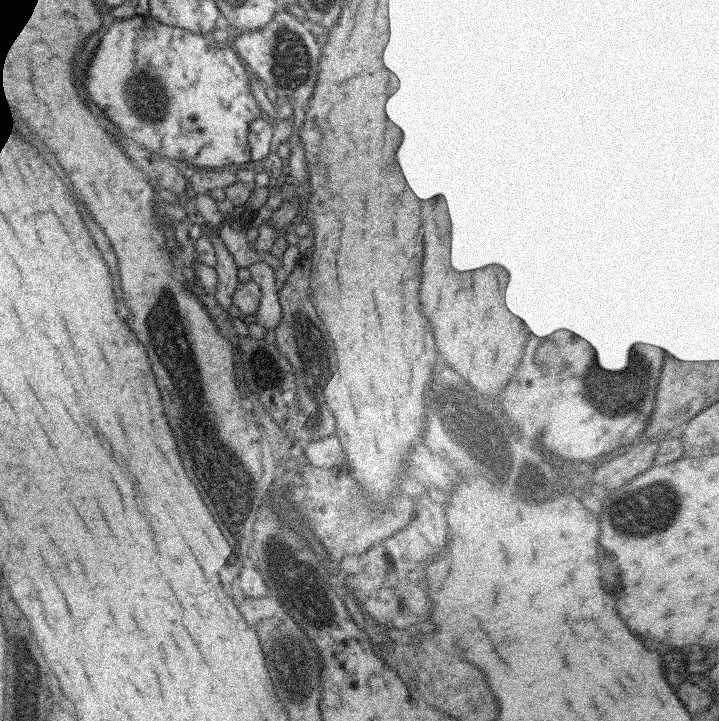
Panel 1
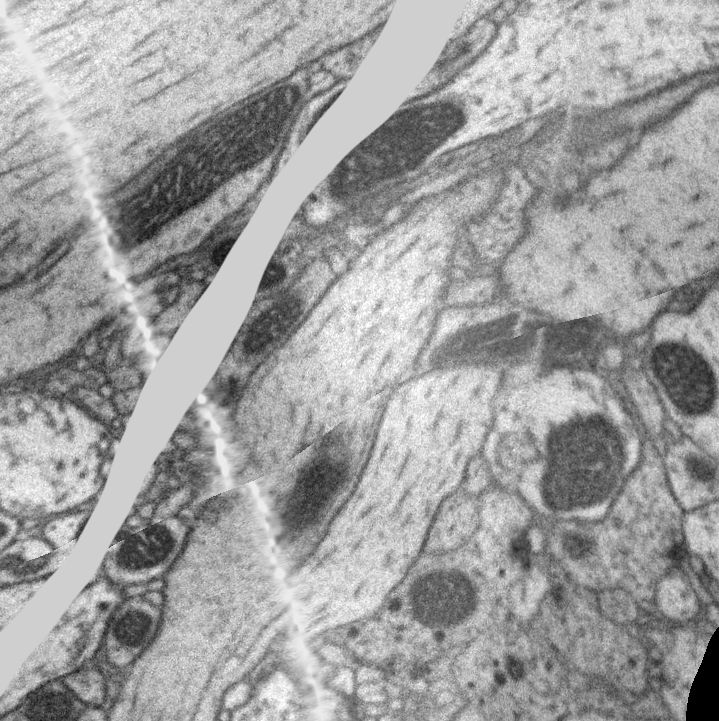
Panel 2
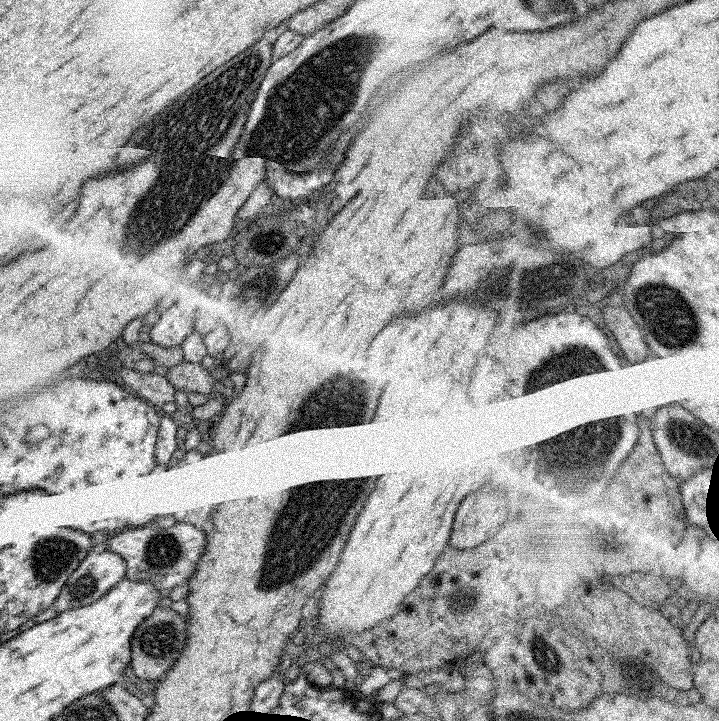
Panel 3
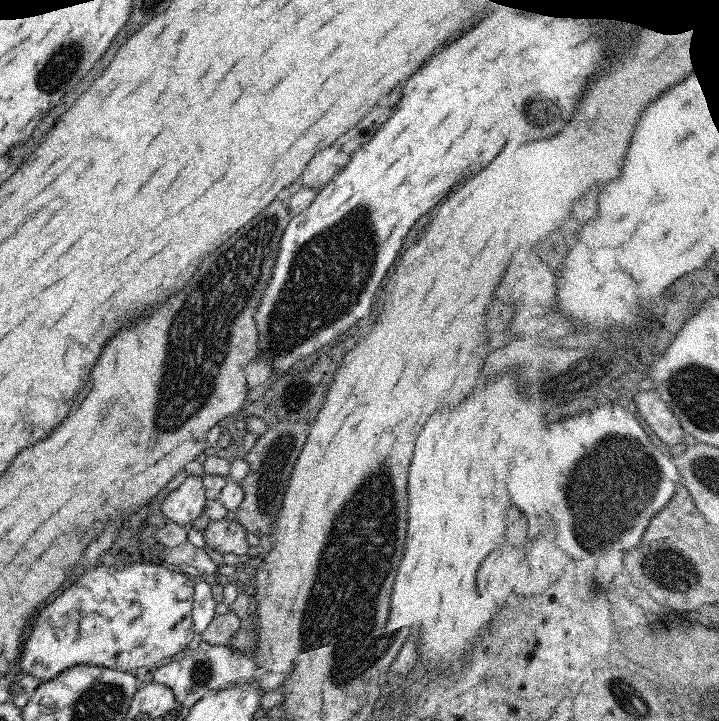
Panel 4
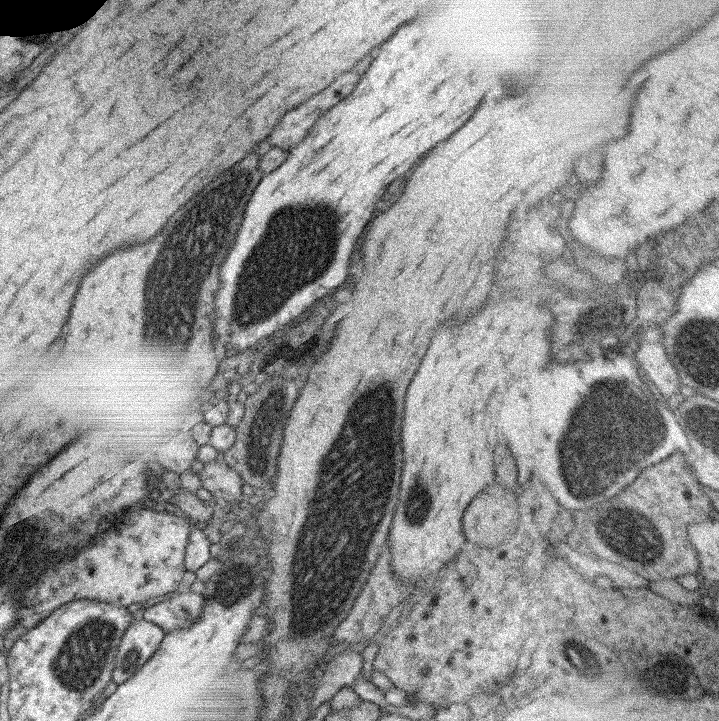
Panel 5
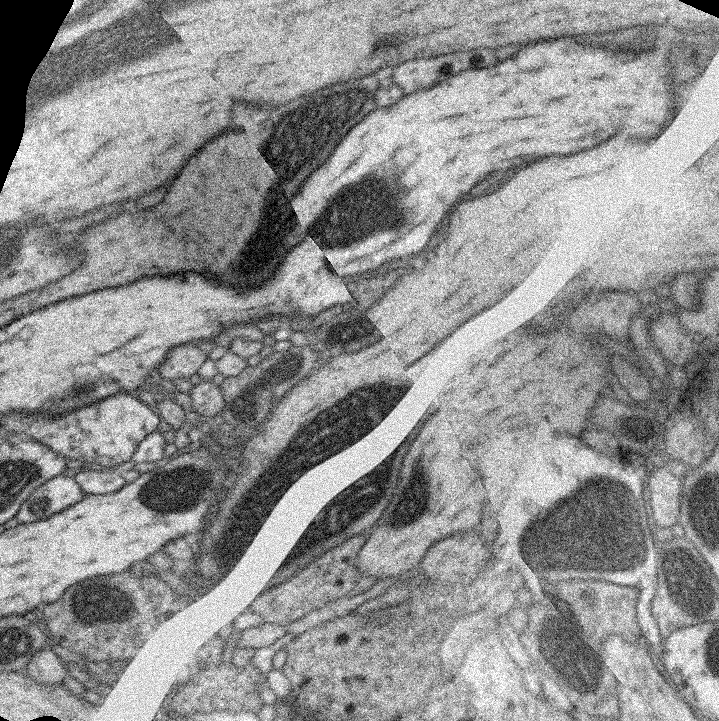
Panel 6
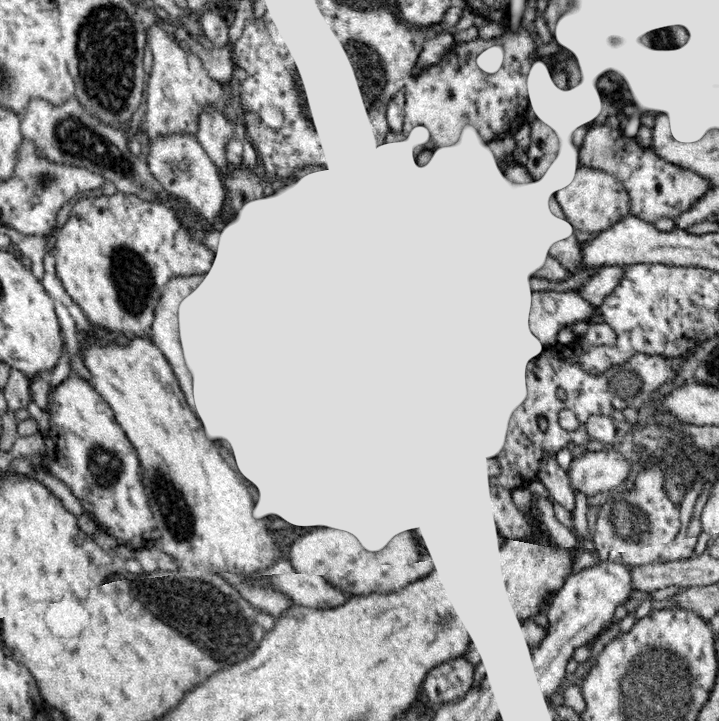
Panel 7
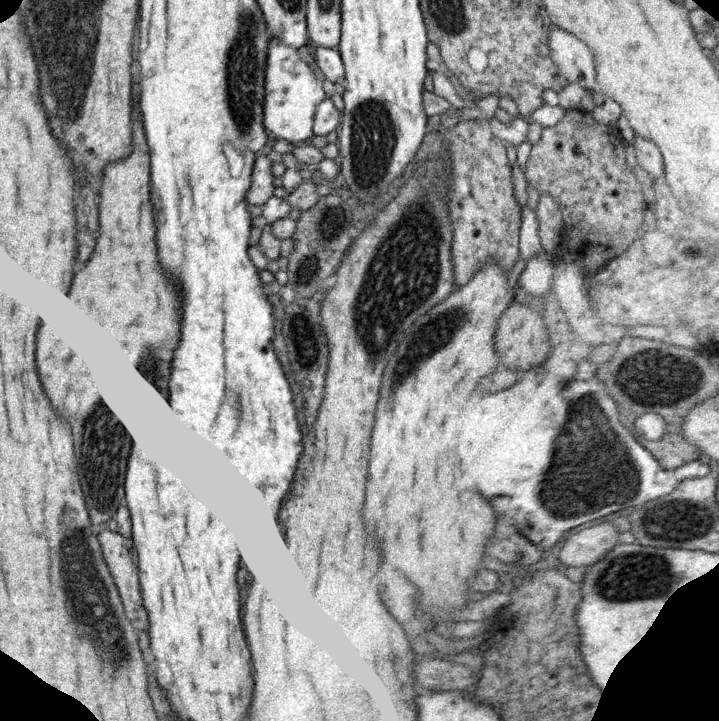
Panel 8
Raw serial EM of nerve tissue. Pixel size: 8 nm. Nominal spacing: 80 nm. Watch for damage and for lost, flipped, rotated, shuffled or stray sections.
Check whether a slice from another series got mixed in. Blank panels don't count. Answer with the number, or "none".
7

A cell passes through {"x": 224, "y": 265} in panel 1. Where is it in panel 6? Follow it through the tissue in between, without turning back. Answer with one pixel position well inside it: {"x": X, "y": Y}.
{"x": 184, "y": 361}

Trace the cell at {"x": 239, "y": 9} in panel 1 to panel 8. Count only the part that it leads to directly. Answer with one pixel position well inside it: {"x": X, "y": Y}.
{"x": 324, "y": 25}

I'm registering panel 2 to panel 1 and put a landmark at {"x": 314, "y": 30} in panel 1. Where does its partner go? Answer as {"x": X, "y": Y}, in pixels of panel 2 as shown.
{"x": 142, "y": 586}

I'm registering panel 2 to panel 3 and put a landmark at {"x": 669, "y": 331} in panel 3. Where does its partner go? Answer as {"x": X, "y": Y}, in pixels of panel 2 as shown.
{"x": 695, "y": 400}

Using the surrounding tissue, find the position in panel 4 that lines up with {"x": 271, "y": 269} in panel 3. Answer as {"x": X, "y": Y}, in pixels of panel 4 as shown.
{"x": 291, "y": 417}

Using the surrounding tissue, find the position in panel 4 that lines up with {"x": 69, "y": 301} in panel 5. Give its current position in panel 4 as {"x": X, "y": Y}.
{"x": 97, "y": 346}

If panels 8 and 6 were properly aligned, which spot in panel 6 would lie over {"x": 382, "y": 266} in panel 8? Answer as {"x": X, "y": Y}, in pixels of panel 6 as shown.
{"x": 314, "y": 439}

